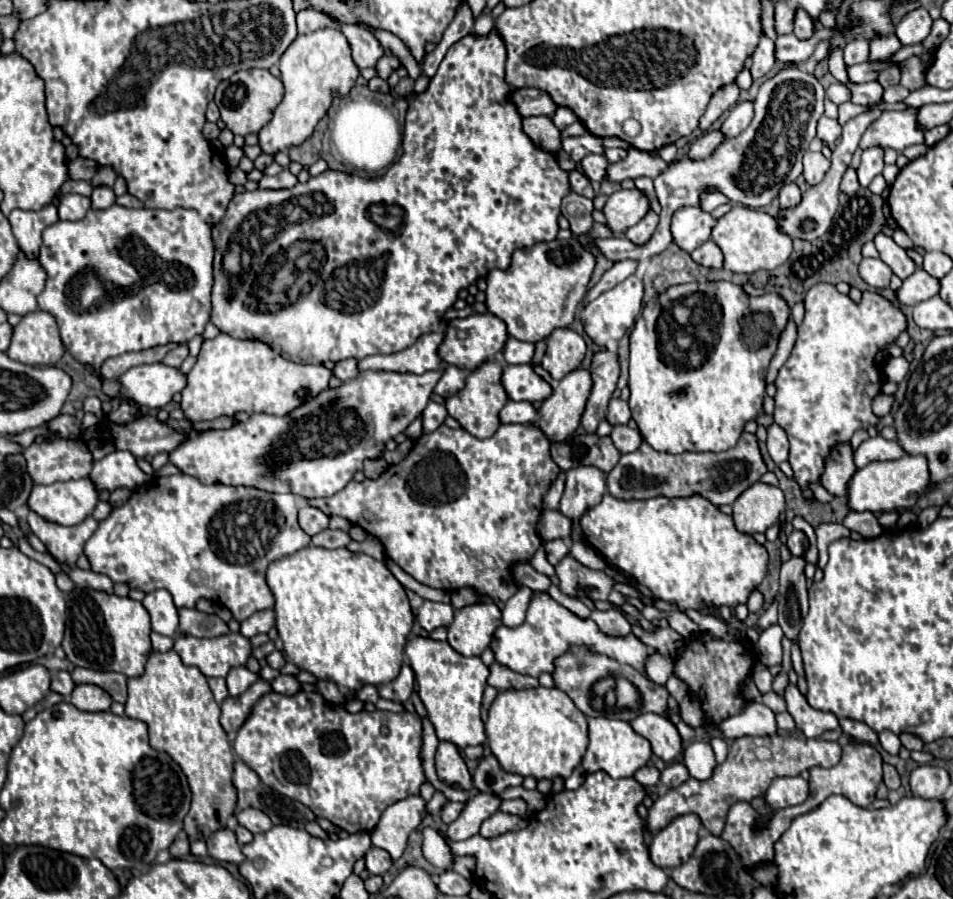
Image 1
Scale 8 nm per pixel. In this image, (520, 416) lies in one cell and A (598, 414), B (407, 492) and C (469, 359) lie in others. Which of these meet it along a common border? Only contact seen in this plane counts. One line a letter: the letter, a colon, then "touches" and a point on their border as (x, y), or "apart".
A: apart
B: touches (516, 423)
C: apart

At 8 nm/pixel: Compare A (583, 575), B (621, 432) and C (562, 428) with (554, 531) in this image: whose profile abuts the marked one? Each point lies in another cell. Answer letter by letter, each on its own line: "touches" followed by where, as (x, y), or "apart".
A: apart
B: apart
C: apart

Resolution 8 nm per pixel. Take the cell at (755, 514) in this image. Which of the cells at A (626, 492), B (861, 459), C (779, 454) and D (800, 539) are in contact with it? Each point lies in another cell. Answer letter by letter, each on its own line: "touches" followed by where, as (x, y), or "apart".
A: touches (744, 491)
B: apart
C: apart
D: apart

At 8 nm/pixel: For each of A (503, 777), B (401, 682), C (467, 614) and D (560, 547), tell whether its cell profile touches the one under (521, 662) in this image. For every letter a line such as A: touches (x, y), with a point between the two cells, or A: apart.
A: apart
B: apart
C: touches (493, 633)
D: apart

